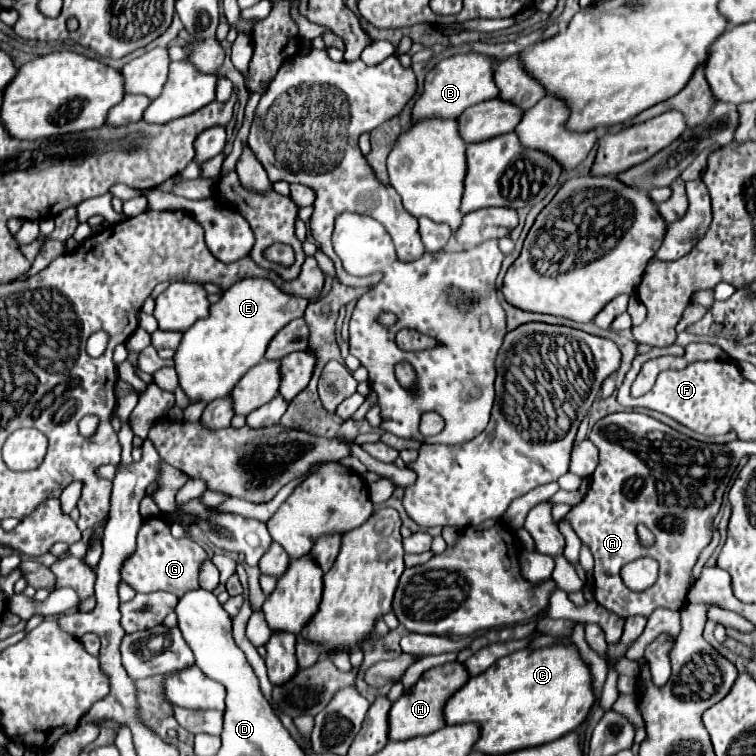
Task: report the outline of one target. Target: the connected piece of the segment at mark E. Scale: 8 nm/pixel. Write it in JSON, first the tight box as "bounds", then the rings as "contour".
{"bounds":[174,278,308,402],"contour":[[[244,278],[228,288],[222,298],[210,306],[210,314],[200,318],[188,332],[174,354],[178,386],[190,402],[212,402],[224,398],[236,382],[264,358],[272,336],[290,320],[300,318],[308,306],[306,298],[280,292],[270,280]]]}

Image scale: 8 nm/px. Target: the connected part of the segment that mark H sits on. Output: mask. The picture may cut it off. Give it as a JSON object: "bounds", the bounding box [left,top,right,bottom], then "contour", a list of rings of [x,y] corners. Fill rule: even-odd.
{"bounds":[388,662,468,740],"contour":[[[450,662],[444,666],[436,666],[436,668],[426,670],[418,678],[418,682],[392,704],[392,708],[388,712],[388,726],[390,726],[388,738],[390,740],[410,740],[414,736],[432,734],[438,728],[442,728],[444,726],[442,706],[466,680],[468,680],[466,668],[458,662]]]}

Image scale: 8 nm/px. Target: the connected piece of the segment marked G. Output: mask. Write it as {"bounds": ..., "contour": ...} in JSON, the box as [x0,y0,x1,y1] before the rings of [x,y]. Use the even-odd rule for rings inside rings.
{"bounds":[122,518,206,598],"contour":[[[144,518],[138,530],[134,554],[122,564],[122,580],[130,582],[136,592],[172,592],[178,598],[198,588],[198,566],[206,558],[206,550],[190,538],[176,540],[170,534],[170,524],[164,518]]]}

